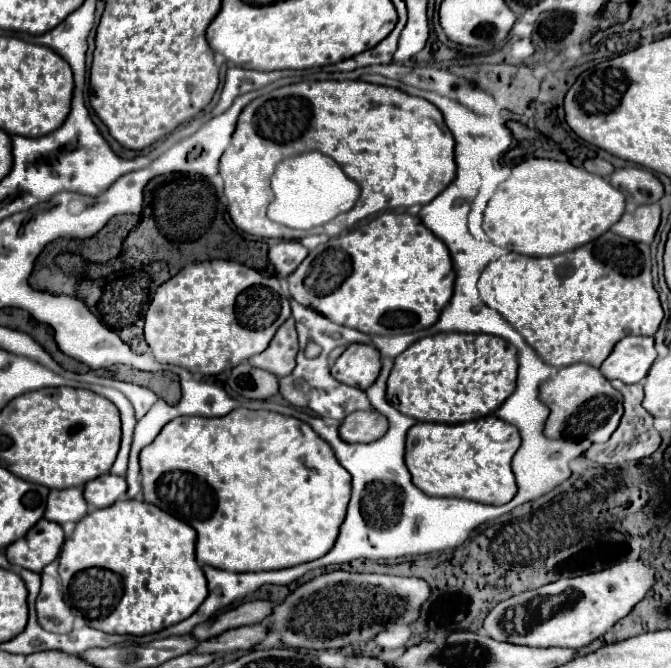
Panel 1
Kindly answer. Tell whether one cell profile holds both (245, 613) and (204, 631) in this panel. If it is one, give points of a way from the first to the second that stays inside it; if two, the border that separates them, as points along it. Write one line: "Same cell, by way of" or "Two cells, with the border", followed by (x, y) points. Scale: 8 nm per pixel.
Same cell, by way of (225, 622)

